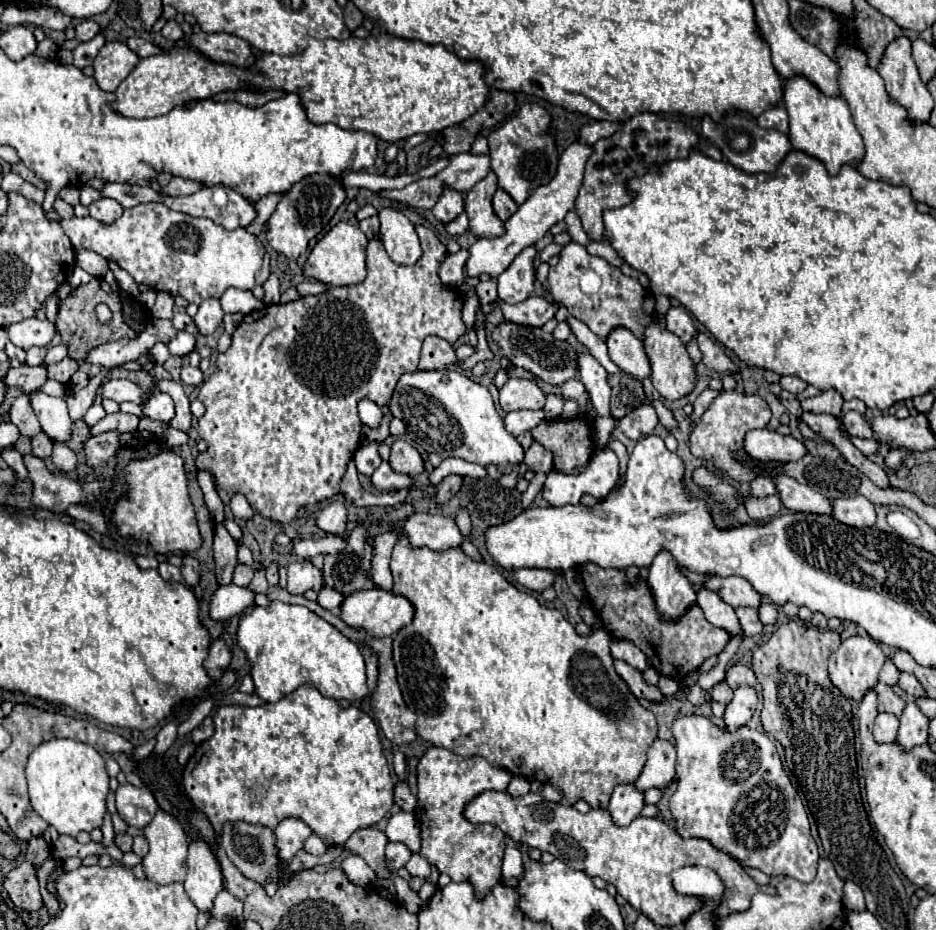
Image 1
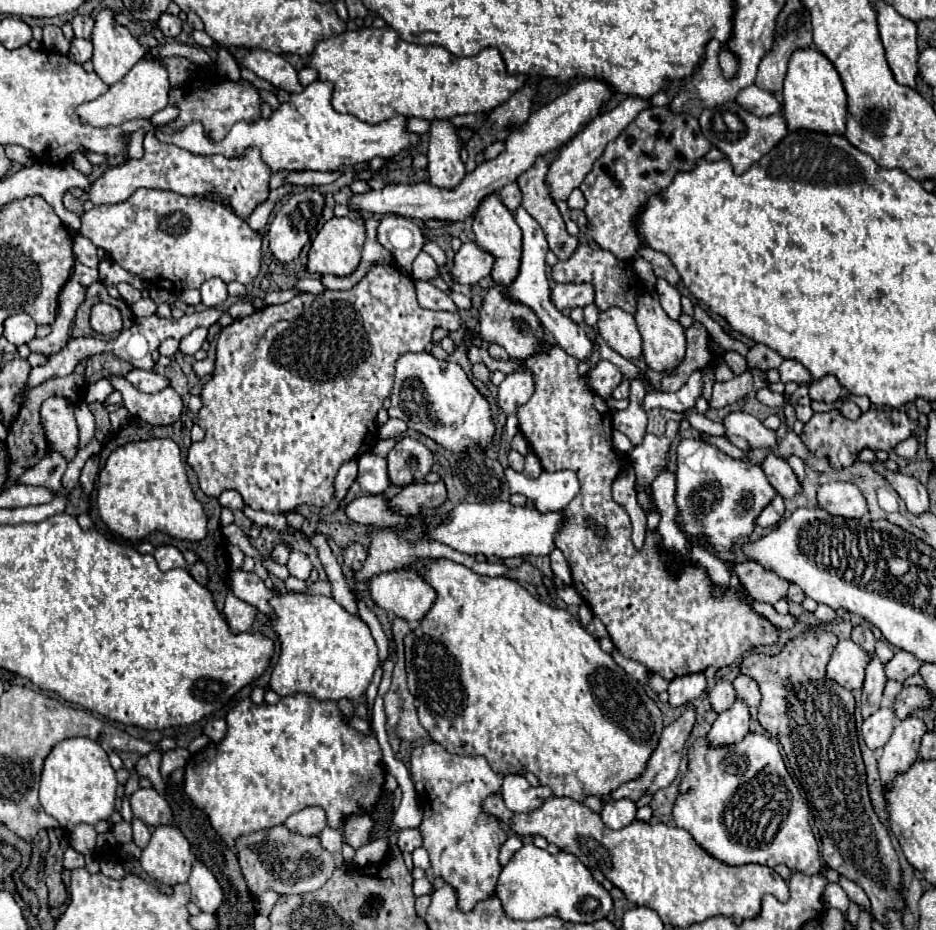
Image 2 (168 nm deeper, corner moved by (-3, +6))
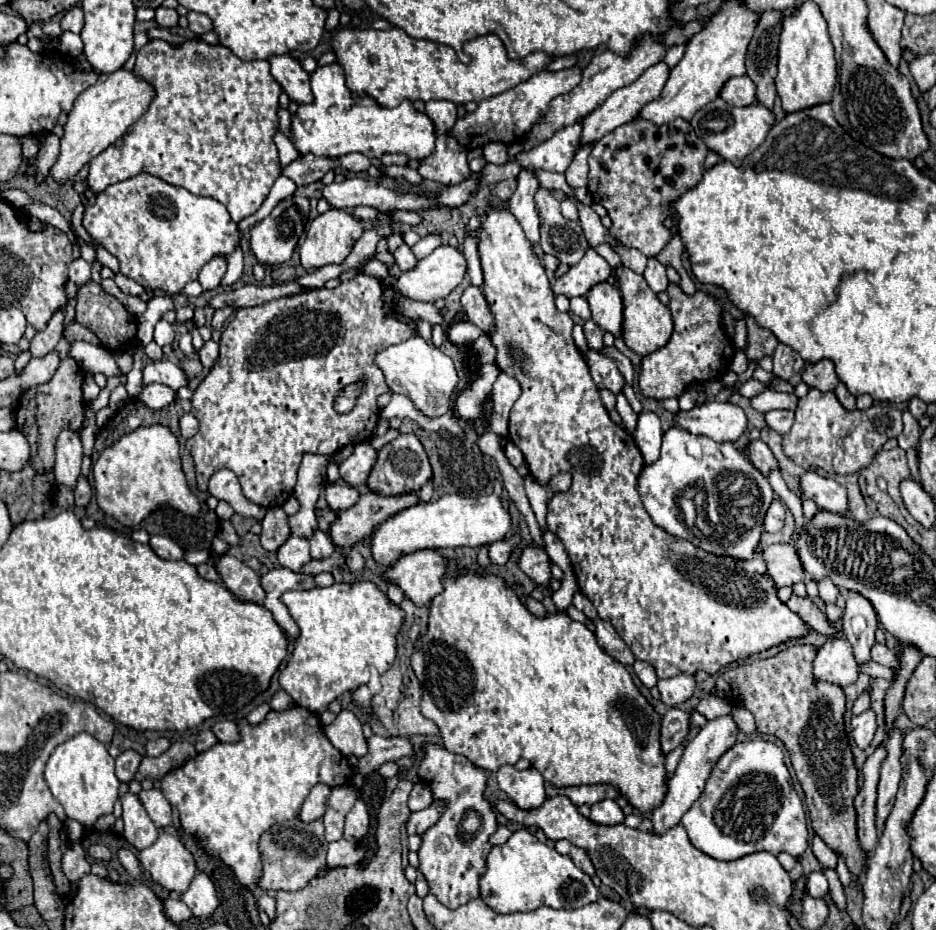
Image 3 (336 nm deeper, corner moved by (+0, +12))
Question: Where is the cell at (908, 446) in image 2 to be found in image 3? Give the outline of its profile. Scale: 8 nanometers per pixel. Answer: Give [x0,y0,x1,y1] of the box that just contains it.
[898,410,920,450]

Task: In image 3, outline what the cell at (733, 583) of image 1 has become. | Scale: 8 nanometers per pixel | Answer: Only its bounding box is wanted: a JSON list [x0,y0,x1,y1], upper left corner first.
[762,544,806,588]

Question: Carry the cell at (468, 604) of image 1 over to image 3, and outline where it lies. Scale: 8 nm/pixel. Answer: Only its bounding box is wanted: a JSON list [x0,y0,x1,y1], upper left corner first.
[412,574,668,812]

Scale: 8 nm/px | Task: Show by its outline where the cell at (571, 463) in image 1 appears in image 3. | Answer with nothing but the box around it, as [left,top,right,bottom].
[478,208,812,678]

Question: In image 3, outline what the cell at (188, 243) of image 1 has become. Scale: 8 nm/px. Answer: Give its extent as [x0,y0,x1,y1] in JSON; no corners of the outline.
[82,174,240,296]

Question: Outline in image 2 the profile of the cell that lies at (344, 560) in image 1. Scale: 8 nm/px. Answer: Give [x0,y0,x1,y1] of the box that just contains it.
[343,542,367,570]

